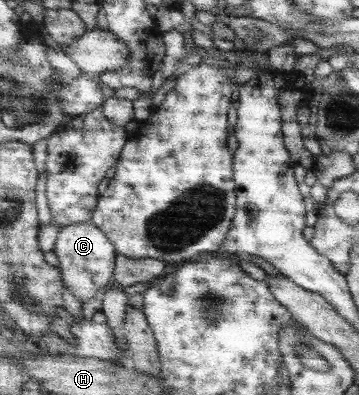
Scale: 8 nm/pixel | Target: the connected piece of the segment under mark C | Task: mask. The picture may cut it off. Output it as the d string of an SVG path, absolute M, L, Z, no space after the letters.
M90 222L60 227L51 251L55 254L64 289L78 298L78 302L90 300L96 290L102 290L110 282L115 250L104 233Z

